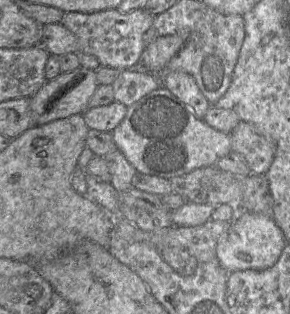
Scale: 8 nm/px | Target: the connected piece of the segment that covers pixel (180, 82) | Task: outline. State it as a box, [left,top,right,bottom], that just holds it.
[163,70,211,119]

